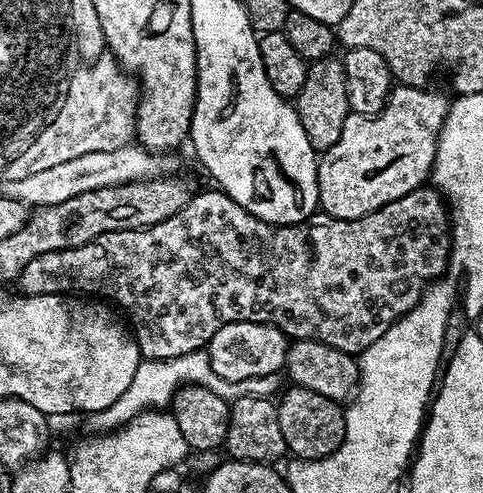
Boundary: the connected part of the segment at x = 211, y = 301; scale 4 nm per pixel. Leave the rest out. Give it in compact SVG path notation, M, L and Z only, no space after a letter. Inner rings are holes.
M210 187L207 193L195 192L191 196L190 202L184 207L180 207L180 211L176 211L176 215L155 225L149 225L146 229L125 229L124 231L101 233L96 239L92 239L80 247L48 251L44 255L36 255L36 259L32 259L32 263L28 263L24 267L24 271L20 271L16 289L23 297L39 297L53 293L86 294L97 295L99 298L113 303L128 318L129 324L132 326L134 340L138 342L138 352L148 361L167 361L173 357L205 350L209 346L212 335L216 335L216 331L220 331L220 327L237 321L268 323L276 326L280 332L286 334L287 338L318 340L320 343L338 348L342 352L361 355L368 347L372 347L372 343L376 343L376 339L380 339L380 335L384 335L384 331L388 331L388 327L392 327L392 323L396 323L405 313L416 307L416 303L422 298L422 292L431 281L437 281L445 274L446 264L450 258L450 231L449 208L442 194L433 187L419 187L408 191L408 195L388 203L383 209L377 209L356 219L336 219L318 211L313 217L302 221L299 225L269 225L266 221L256 219L256 215L244 211L244 207L240 207L240 203L236 203L227 193Z

